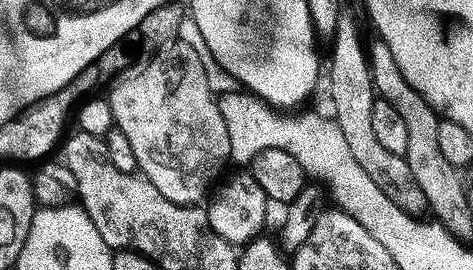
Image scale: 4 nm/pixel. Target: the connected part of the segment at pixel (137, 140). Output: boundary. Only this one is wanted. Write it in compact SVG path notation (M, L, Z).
M179 40L153 60L155 62L142 75L131 73L113 83L114 91L108 94L108 101L114 113L114 125L124 132L124 136L128 136L136 152L139 171L149 182L156 184L164 200L177 206L198 206L207 201L208 195L223 177L221 174L225 172L226 165L231 165L228 124L224 124L224 116L220 116L218 98L208 84L204 64L200 64L200 56L196 56L193 48L188 48L188 44Z

